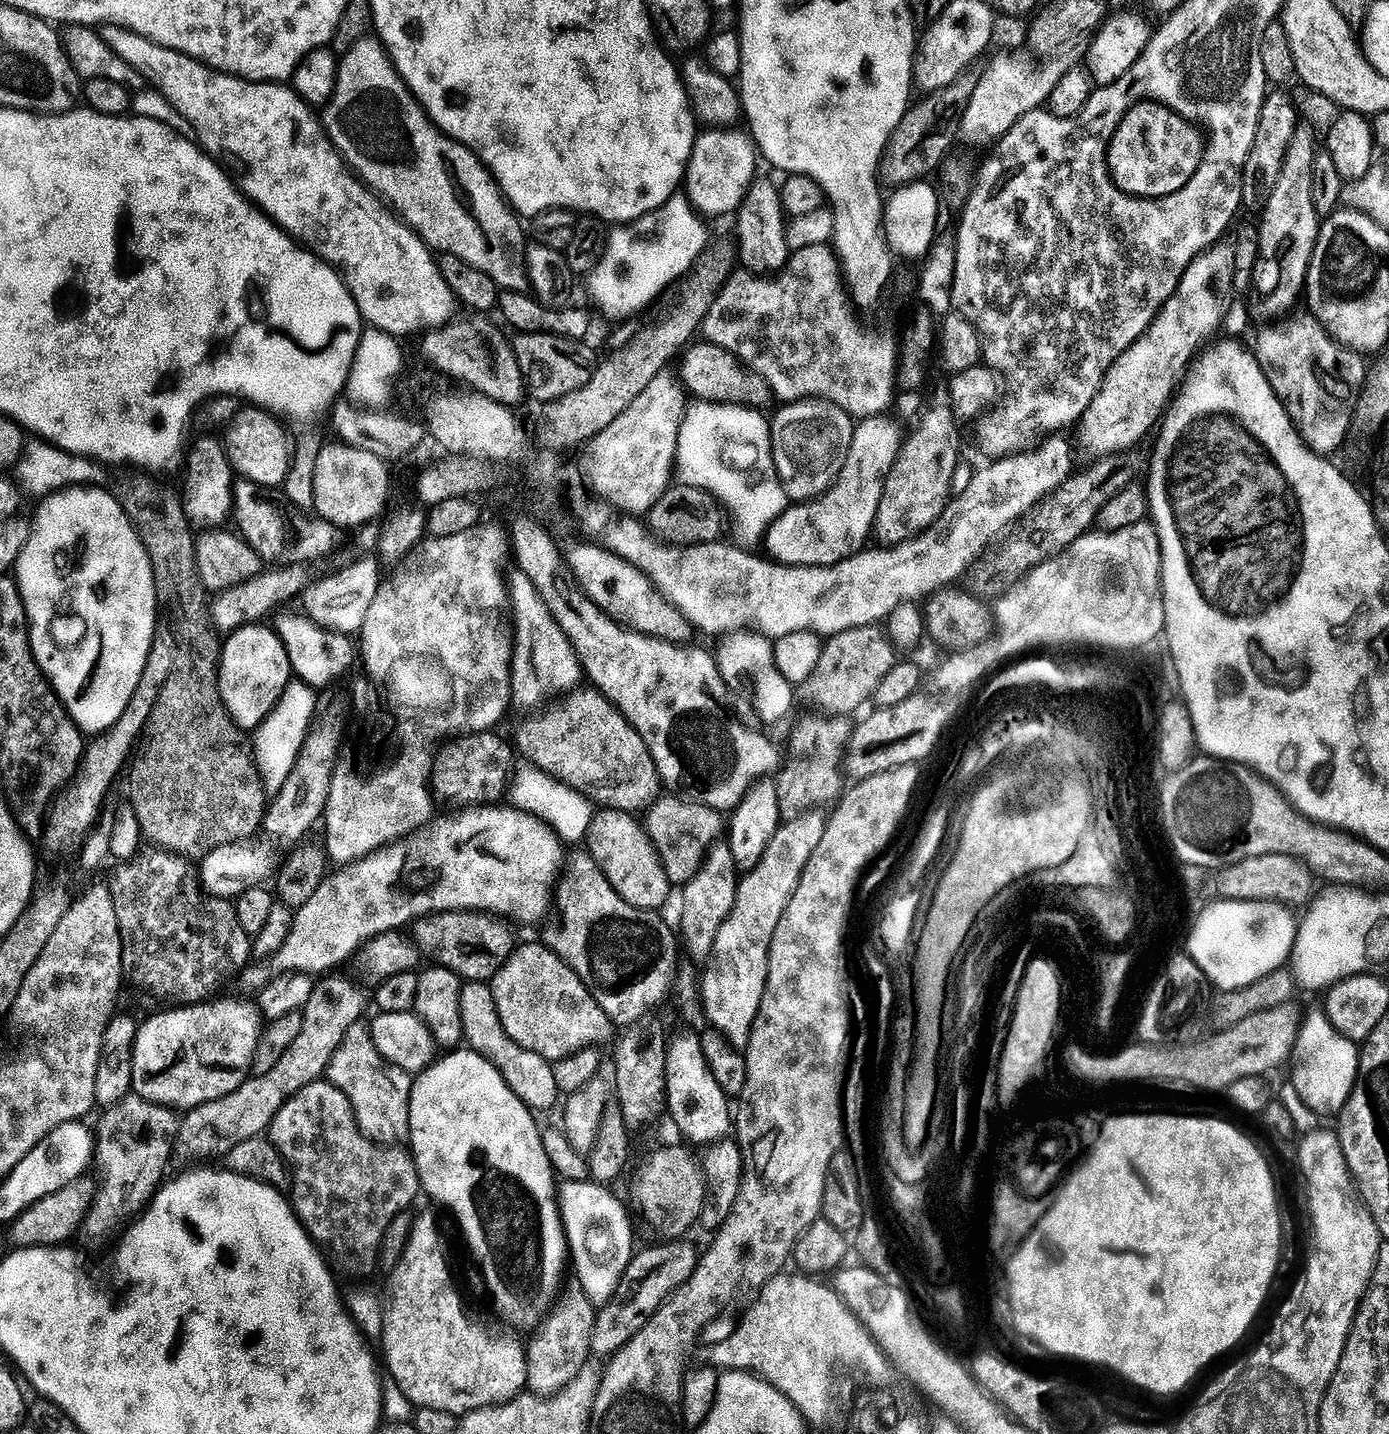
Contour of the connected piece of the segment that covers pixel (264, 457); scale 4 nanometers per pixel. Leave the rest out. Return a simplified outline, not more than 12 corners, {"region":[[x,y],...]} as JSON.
{"region":[[244,406],[222,448],[243,479],[279,489],[289,435],[271,412]]}

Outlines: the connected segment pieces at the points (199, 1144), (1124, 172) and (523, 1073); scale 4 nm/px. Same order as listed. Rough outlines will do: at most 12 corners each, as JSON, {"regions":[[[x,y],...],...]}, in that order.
{"regions":[[[321,979],[274,1070],[187,1109],[174,1154],[219,1161],[327,1073],[364,996]],[[1146,100],[1109,141],[1108,175],[1125,196],[1182,190],[1205,133]],[[465,983],[467,1045],[534,1112],[560,1099],[552,1064],[518,1046],[491,987]]]}

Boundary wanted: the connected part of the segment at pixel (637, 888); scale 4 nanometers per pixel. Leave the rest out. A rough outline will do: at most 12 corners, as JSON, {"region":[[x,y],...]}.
{"region":[[597,811],[587,851],[630,906],[660,910],[674,888],[647,827]]}

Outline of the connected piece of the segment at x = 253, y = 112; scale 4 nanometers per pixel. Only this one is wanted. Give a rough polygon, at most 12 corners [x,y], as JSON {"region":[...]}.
{"region":[[102,39],[385,336],[453,323],[433,249],[280,82]]}

